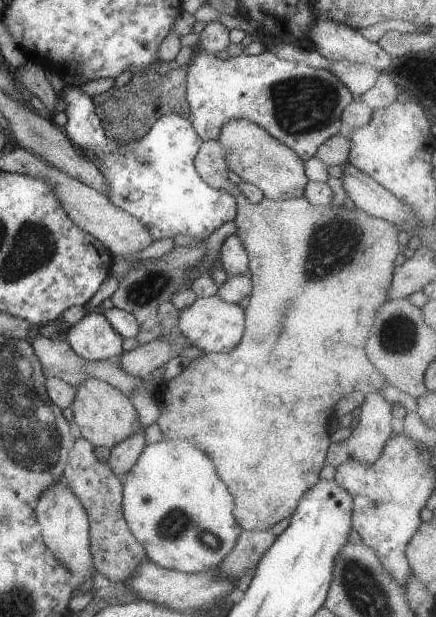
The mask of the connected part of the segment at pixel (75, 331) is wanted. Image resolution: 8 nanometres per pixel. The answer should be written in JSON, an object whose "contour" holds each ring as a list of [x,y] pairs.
{"contour":[[[90,312],[73,325],[66,338],[73,350],[88,361],[121,357],[124,338],[103,313]]]}

